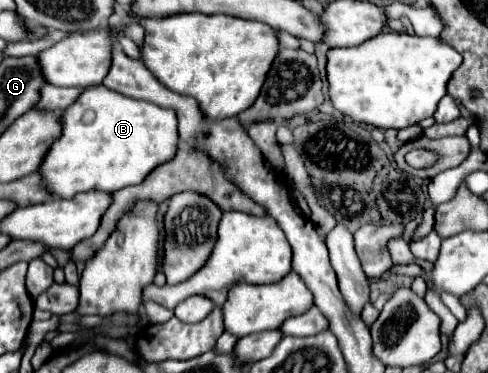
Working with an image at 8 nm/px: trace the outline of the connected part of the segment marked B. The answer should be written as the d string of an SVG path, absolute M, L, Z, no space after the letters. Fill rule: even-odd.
M106 86L88 88L72 106L62 110L62 124L64 124L62 138L52 144L52 148L48 150L40 166L44 184L48 186L48 190L54 196L62 196L62 198L72 198L92 188L116 192L124 186L140 184L148 176L148 172L172 160L172 156L176 156L178 152L178 120L174 110L160 108L146 100L134 100L134 98L116 94Z

